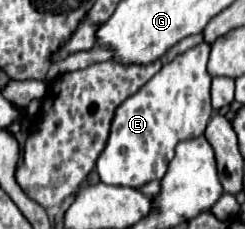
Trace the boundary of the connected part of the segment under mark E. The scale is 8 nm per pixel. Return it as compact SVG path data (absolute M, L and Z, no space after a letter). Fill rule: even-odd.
M199 44L181 56L177 56L173 62L165 64L137 94L127 98L115 112L109 142L103 150L103 154L97 160L97 172L99 178L105 184L117 184L117 186L131 186L141 188L153 180L161 180L163 174L167 174L169 160L175 156L175 146L189 136L201 136L207 128L207 122L213 116L211 108L211 76L207 72L207 58L209 58L209 44Z

